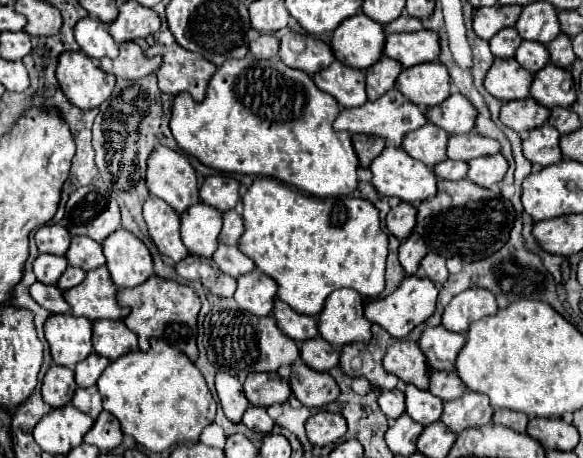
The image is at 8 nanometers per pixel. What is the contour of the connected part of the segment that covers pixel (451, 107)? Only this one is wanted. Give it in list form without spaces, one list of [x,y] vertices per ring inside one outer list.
[[[455,93],[447,97],[443,103],[431,107],[427,111],[427,117],[431,123],[443,127],[449,135],[459,135],[459,133],[471,133],[475,129],[477,109],[465,95]]]

